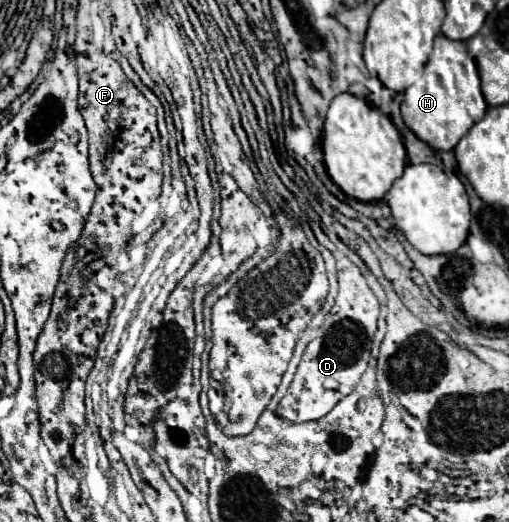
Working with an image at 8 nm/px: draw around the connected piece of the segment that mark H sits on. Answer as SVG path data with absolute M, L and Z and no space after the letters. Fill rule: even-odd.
M437 35L433 53L429 55L429 61L415 80L405 91L401 103L401 115L405 125L429 147L439 151L451 151L467 133L467 129L471 129L475 121L481 121L487 111L475 59L467 53L463 41L451 41L445 35Z

